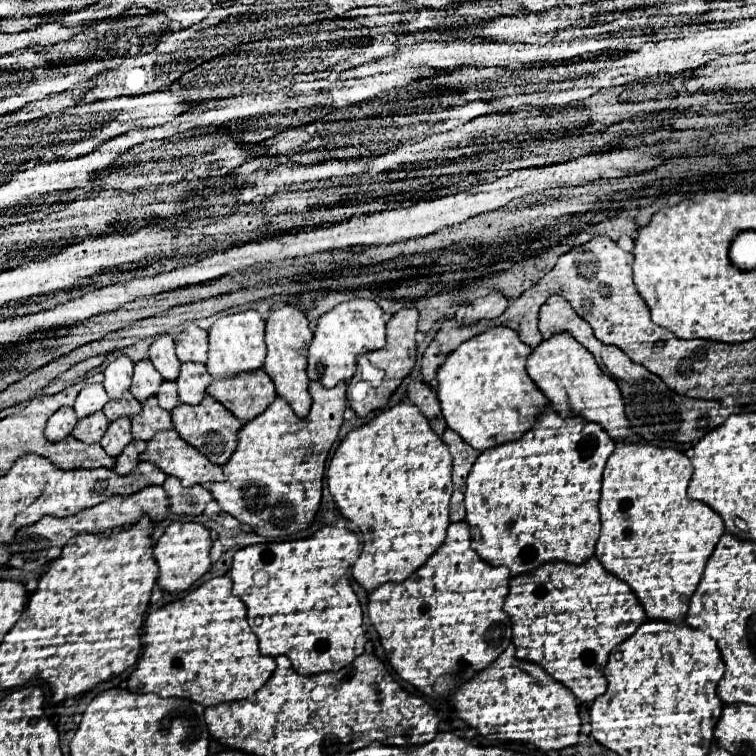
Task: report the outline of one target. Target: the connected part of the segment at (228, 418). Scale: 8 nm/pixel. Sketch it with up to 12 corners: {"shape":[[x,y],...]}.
{"shape":[[206,395],[170,411],[178,435],[214,465],[236,451],[242,423]]}

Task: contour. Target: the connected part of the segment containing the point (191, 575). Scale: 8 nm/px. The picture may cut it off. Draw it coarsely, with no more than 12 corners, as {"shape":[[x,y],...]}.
{"shape":[[172,523],[154,547],[158,587],[188,591],[210,569],[200,523]]}

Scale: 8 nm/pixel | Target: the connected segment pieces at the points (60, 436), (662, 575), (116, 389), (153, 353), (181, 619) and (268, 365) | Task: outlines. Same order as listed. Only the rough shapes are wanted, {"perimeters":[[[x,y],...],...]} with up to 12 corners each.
{"perimeters":[[[72,407],[56,411],[46,425],[50,443],[64,441],[78,423]],[[616,447],[596,559],[684,621],[724,535],[684,453]],[[118,355],[104,373],[110,399],[120,399],[132,383],[134,363]],[[160,335],[150,361],[166,381],[178,379],[174,339]],[[232,581],[150,611],[134,693],[202,707],[252,697],[258,651]],[[284,305],[266,323],[264,371],[298,417],[310,413],[306,315]]]}

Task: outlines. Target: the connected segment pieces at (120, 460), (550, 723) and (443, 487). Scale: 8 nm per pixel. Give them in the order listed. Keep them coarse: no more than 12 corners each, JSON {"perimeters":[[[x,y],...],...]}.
{"perimeters":[[[136,443],[128,445],[116,457],[114,471],[118,475],[130,475],[138,465]],[[514,645],[456,691],[484,737],[560,751],[578,701]],[[408,403],[354,429],[328,489],[364,591],[444,543],[452,455]]]}

